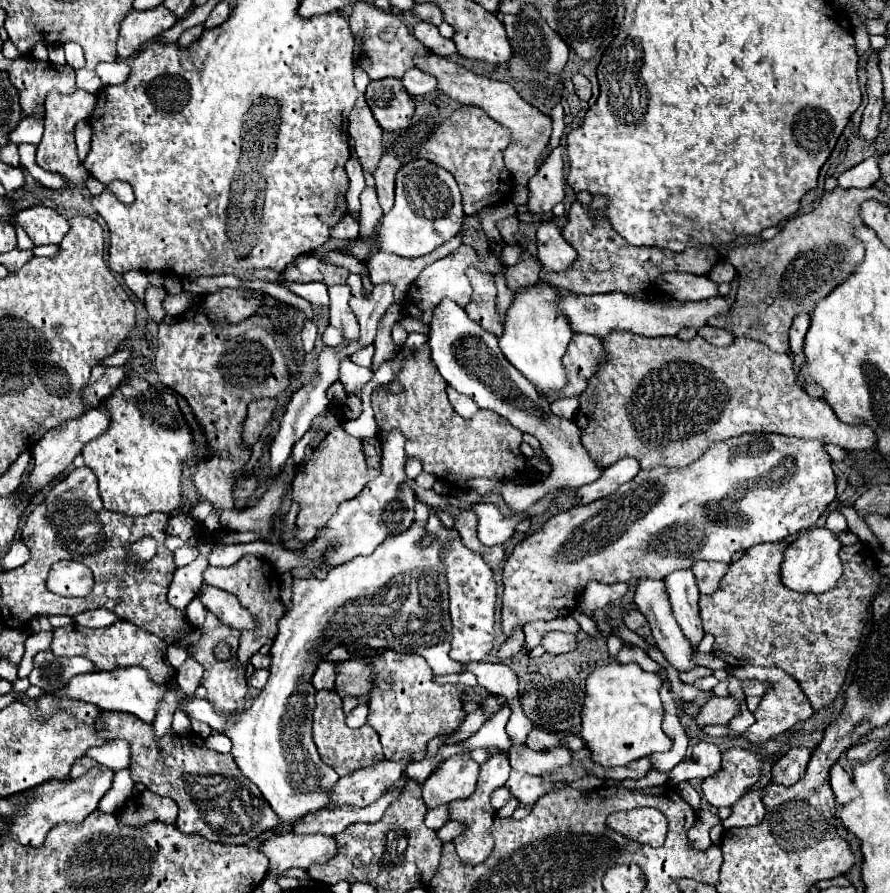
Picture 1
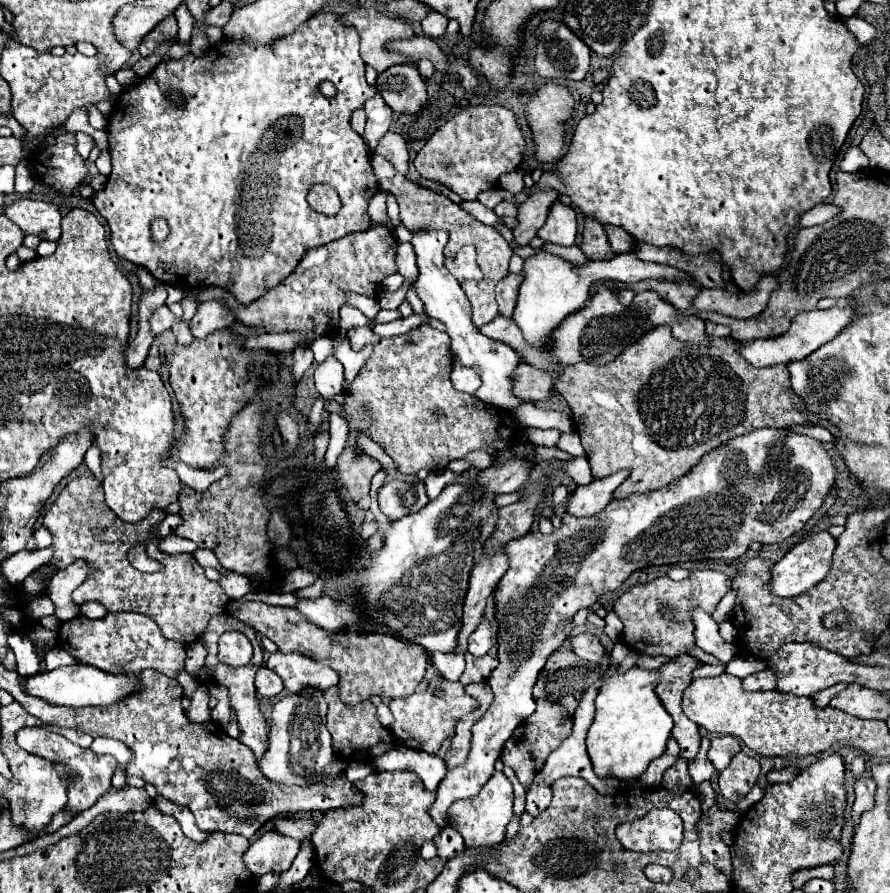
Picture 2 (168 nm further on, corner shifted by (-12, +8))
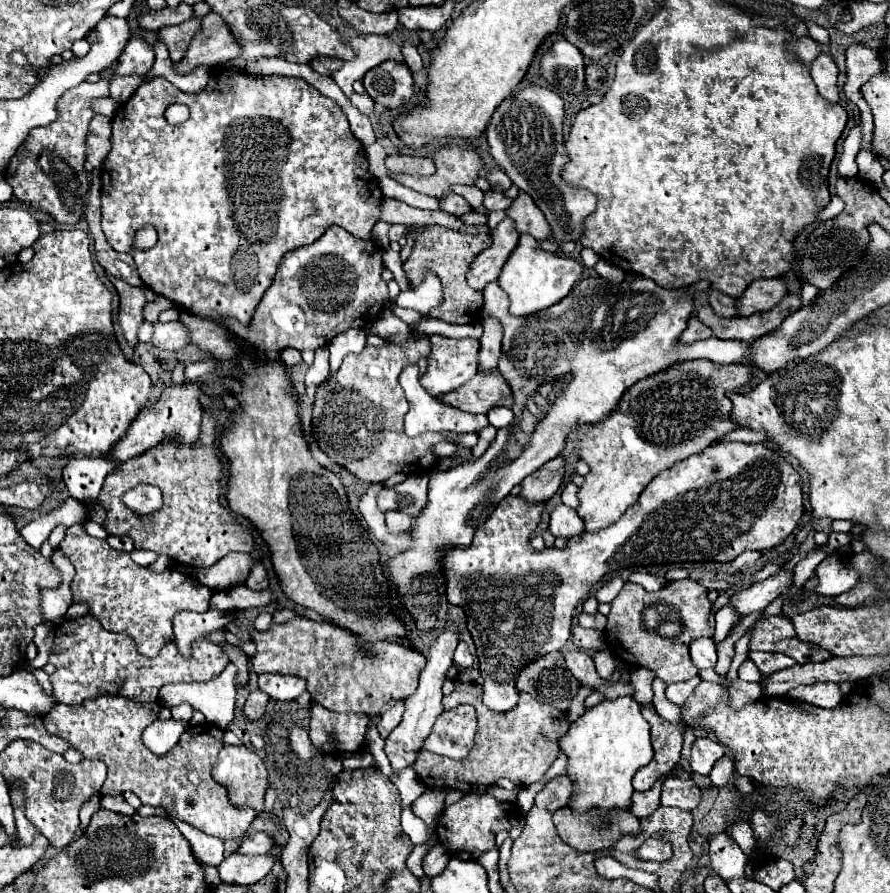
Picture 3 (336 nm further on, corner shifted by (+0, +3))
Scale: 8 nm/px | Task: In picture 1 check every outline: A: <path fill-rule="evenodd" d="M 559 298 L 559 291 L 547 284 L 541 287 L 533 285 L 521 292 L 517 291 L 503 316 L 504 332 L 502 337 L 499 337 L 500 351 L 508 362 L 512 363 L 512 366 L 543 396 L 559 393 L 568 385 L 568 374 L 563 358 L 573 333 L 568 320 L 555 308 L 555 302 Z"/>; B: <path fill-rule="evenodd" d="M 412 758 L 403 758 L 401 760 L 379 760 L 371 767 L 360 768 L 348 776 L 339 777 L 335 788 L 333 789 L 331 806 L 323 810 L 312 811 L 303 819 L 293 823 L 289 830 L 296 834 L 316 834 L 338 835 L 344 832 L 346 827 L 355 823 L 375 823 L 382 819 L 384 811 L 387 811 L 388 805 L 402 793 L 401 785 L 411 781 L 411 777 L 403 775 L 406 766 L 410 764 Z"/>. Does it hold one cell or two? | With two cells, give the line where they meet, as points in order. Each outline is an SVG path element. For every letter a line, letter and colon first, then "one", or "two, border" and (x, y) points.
A: one
B: two, border (403, 775), (394, 785), (370, 803), (363, 806), (357, 806), (352, 803), (331, 806)

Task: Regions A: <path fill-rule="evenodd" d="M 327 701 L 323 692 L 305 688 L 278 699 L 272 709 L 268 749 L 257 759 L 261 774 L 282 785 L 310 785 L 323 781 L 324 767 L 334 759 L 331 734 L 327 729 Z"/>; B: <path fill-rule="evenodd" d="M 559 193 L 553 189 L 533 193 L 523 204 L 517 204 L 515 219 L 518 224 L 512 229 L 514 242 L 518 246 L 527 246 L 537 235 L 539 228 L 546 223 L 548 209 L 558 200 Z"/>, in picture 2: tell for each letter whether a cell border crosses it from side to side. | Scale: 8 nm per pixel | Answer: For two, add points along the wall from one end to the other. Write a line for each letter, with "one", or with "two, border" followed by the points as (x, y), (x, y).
A: one
B: one

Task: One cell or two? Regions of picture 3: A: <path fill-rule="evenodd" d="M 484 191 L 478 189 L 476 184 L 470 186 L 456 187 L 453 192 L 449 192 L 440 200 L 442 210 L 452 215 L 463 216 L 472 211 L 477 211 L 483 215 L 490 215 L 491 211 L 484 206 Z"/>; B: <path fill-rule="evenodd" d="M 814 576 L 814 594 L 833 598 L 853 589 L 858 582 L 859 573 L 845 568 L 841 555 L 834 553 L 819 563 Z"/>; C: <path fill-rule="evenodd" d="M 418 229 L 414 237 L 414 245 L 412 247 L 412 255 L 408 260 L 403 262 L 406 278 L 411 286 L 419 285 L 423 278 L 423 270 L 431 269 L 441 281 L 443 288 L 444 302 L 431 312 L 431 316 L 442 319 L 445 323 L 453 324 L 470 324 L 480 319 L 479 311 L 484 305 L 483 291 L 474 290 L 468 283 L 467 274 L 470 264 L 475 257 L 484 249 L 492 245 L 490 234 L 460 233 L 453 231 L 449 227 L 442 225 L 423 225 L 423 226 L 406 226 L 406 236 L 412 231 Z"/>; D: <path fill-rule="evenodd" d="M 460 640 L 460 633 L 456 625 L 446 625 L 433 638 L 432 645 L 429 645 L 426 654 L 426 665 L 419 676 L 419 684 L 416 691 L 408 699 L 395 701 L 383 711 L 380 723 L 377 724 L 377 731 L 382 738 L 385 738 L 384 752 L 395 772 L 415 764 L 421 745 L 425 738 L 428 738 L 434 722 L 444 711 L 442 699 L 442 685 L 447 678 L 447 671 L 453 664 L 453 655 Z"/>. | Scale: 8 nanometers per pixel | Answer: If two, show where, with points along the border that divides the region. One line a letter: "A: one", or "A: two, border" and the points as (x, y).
A: two, border (453, 191), (459, 194), (473, 209)
B: one
C: one
D: two, border (404, 700), (405, 710), (401, 721), (385, 738)

